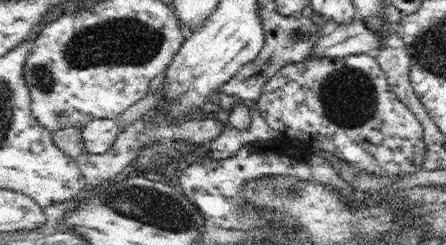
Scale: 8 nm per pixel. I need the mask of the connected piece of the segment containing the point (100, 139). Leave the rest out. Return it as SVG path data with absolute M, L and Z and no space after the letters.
M107 118L91 120L82 130L85 150L90 154L106 152L119 135L116 121Z

